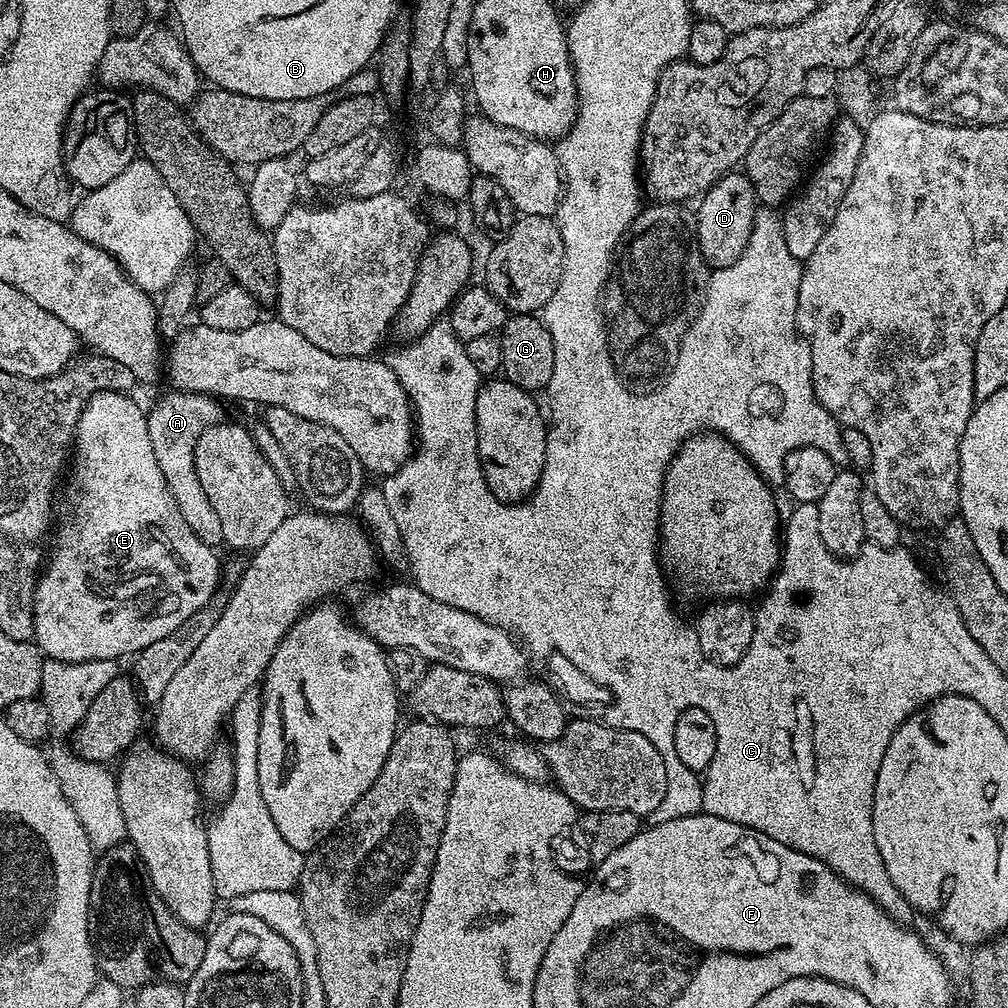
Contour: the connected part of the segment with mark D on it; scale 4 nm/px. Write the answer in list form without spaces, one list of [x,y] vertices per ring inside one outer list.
[[[733,170],[721,178],[717,184],[711,184],[707,192],[699,197],[698,204],[700,204],[700,209],[695,209],[694,212],[696,217],[696,241],[700,243],[700,252],[704,255],[704,263],[713,269],[718,269],[738,262],[742,250],[746,250],[746,246],[750,242],[750,230],[754,226],[754,218],[758,207],[756,191],[752,188],[752,183],[743,171]]]

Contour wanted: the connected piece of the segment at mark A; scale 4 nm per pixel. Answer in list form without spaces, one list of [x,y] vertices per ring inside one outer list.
[[[171,391],[153,406],[147,413],[148,433],[154,446],[154,458],[158,458],[158,467],[162,470],[162,478],[166,478],[166,486],[170,486],[170,494],[174,494],[174,502],[178,502],[178,510],[182,510],[182,518],[186,518],[186,526],[198,534],[202,542],[213,546],[224,544],[222,525],[218,514],[214,514],[214,506],[210,506],[210,498],[206,498],[206,490],[202,490],[202,482],[198,482],[198,470],[194,470],[194,454],[202,434],[208,428],[221,423],[219,399],[203,396],[201,392]]]

